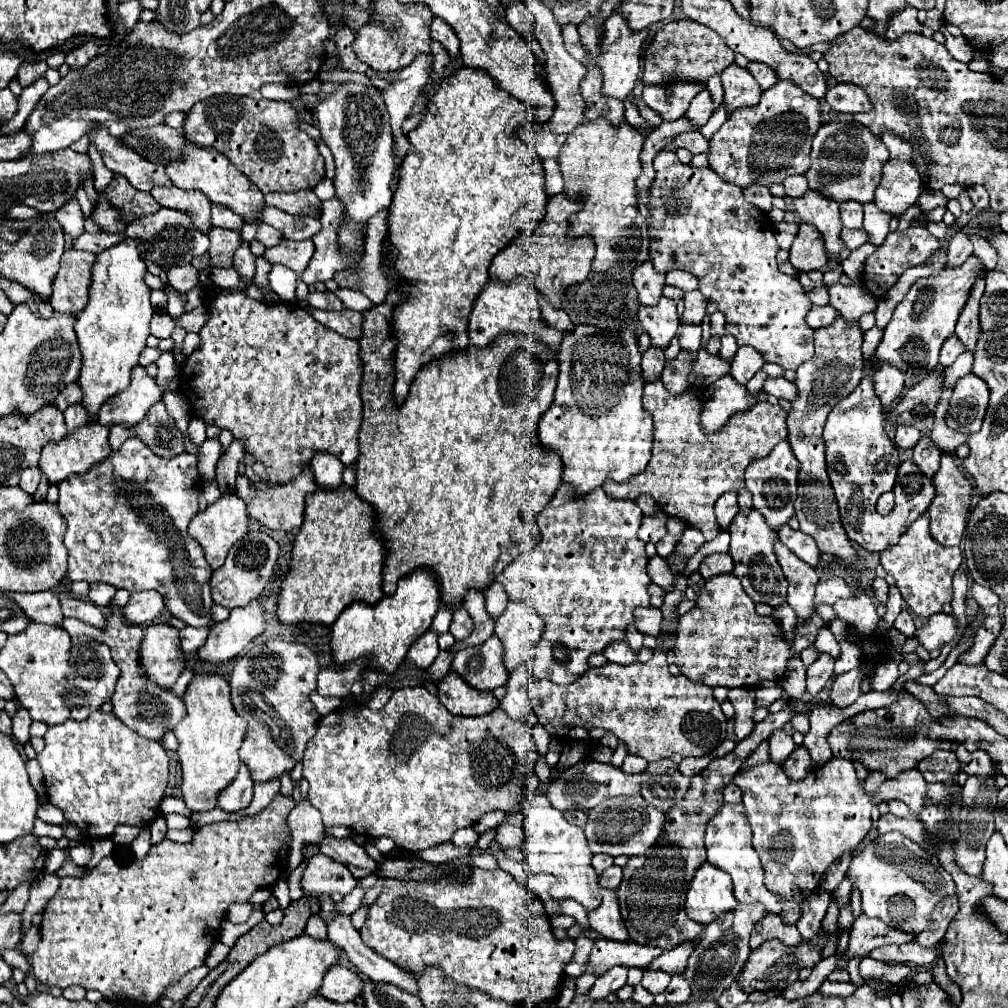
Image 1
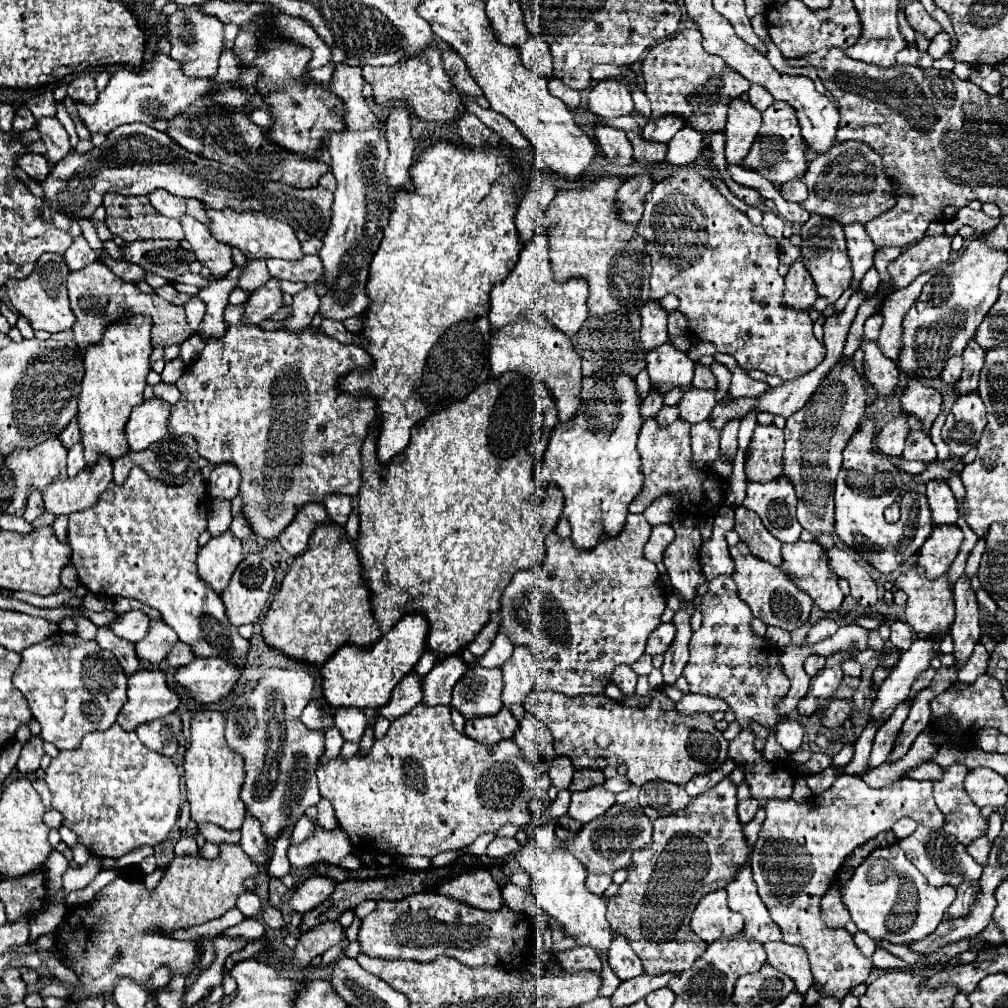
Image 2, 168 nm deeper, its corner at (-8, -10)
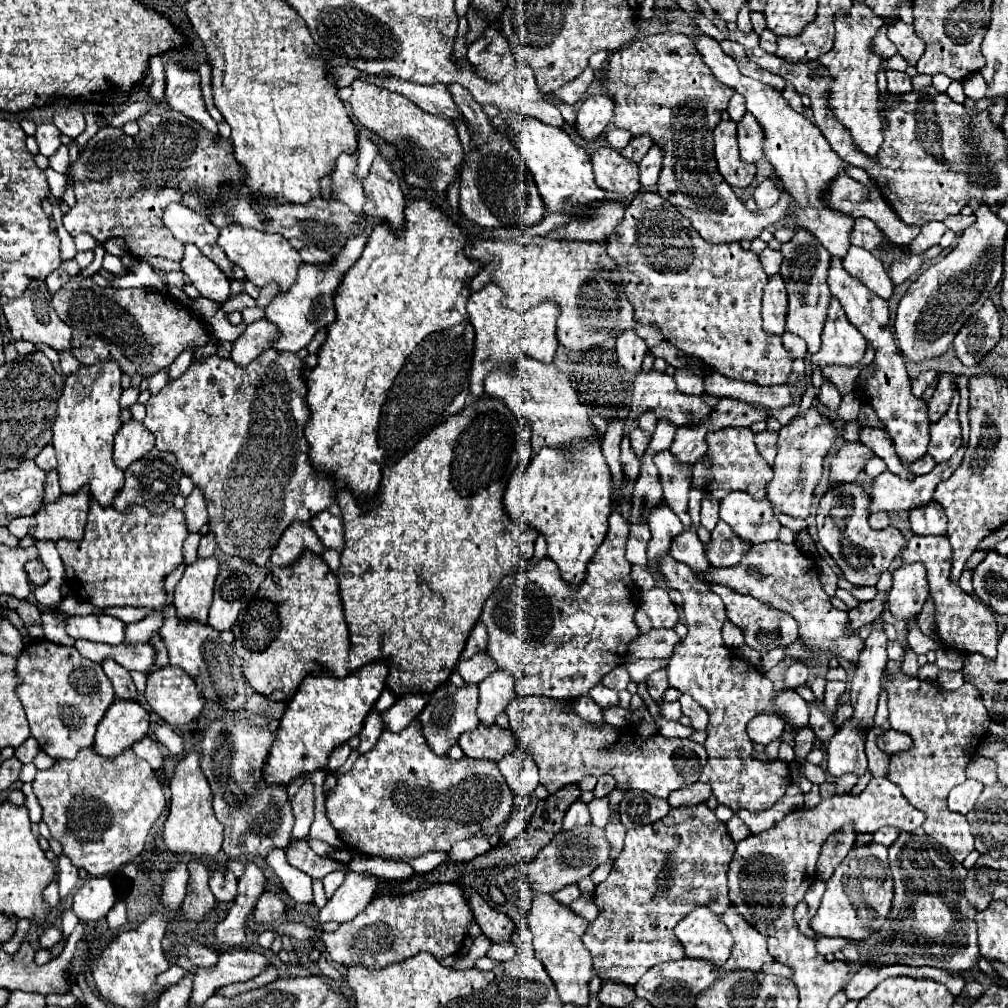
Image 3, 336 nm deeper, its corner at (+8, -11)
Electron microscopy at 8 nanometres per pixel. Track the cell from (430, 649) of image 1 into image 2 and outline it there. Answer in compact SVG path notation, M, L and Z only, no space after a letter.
M408 674L392 692L390 702L380 708L380 716L384 716L386 720L394 722L396 718L408 714L416 704L420 704L420 684L422 678L418 678L416 674Z

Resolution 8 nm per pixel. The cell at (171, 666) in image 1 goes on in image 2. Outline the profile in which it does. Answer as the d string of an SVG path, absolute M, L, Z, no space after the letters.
M142 670L128 678L128 700L118 714L118 724L126 732L134 732L140 724L158 720L176 712L180 698L166 684L160 670Z

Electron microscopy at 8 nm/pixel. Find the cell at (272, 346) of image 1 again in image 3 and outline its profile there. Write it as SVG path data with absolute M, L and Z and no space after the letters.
M266 349L260 357L256 357L250 365L240 367L236 365L230 357L200 357L196 361L190 363L188 371L182 373L178 379L172 379L164 385L164 389L156 395L152 395L146 403L146 417L144 417L144 425L148 431L152 431L156 435L156 447L170 451L178 457L178 463L182 465L182 471L188 473L194 481L194 485L202 487L206 501L208 501L208 517L210 517L210 531L216 535L218 547L226 553L226 555L238 555L244 557L252 563L256 563L258 567L264 567L270 559L270 553L274 549L274 545L278 543L280 535L284 533L284 529L292 523L292 521L310 521L316 513L326 511L334 501L336 501L336 485L334 485L334 475L326 475L316 471L316 467L310 463L310 445L304 437L304 427L310 419L310 407L306 403L306 395L308 395L308 387L304 381L304 361L296 355L296 353L280 353L278 349Z

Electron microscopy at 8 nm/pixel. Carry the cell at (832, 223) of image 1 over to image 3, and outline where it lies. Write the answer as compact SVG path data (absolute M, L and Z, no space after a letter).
M796 229L794 237L788 243L782 243L782 255L784 261L780 265L780 275L786 281L788 289L788 299L790 299L790 309L788 309L788 319L786 319L786 329L800 335L810 353L816 353L820 349L820 333L824 327L824 313L828 313L828 285L826 285L826 275L830 267L830 257L824 245L812 237L812 233L804 233L804 229Z

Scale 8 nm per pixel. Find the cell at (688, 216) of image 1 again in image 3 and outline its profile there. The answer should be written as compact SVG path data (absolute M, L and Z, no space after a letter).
M656 191L636 193L626 207L624 221L608 237L608 255L620 265L626 285L626 297L634 305L634 319L638 323L654 323L660 327L664 339L684 355L692 355L712 365L714 371L754 381L758 385L782 385L792 373L792 353L784 347L782 337L764 333L762 329L762 289L768 281L760 259L750 249L742 249L738 241L712 245L704 241L692 223Z

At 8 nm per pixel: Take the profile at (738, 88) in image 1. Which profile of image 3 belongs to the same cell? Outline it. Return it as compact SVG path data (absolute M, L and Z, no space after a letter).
M722 119L714 129L714 157L728 185L744 189L756 179L756 167L746 165L738 155L736 123L732 119Z

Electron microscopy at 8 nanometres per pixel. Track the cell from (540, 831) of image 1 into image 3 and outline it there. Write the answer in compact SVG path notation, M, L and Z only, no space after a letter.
M532 889L532 907L528 911L530 931L534 933L534 953L542 961L548 975L552 977L562 1003L588 1005L588 981L596 975L592 967L592 957L582 943L582 935L588 929L588 921L574 913L568 905L560 905L554 893L536 893Z

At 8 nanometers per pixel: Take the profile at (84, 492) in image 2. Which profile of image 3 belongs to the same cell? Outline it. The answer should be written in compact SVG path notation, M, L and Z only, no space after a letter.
M88 485L80 493L60 495L54 503L44 503L36 513L36 525L30 529L30 535L36 539L80 539L88 515Z

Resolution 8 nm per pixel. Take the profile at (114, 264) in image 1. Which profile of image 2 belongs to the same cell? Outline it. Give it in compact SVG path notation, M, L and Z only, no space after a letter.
M132 316L124 322L112 324L100 344L88 346L84 354L84 380L78 396L78 426L82 434L86 468L92 468L100 456L116 460L128 454L124 426L134 406L142 404L146 376L150 372L150 320L146 316Z

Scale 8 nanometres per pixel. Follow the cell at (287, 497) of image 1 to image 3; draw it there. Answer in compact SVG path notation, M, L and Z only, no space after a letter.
M294 521L280 537L280 541L276 543L276 549L272 551L270 561L278 567L282 565L292 565L300 553L304 549L310 549L316 555L322 555L324 545L322 541L316 537L314 529L310 529L310 525L304 525L302 521Z

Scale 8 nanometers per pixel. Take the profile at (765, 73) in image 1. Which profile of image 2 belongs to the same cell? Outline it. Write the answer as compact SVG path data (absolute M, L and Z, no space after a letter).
M752 84L752 88L750 88L750 92L748 92L748 100L750 100L750 104L756 108L756 110L760 110L760 112L764 112L774 100L772 100L772 94L766 90L766 88L760 88L758 84Z

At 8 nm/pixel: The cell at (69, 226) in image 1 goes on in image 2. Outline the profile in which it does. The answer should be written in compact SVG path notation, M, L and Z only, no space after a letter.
M78 236L72 242L72 246L68 248L68 252L64 254L64 260L66 260L66 264L68 264L70 272L72 272L72 270L80 270L80 268L88 266L92 260L96 260L96 254L92 252L92 248L84 240L84 236Z

